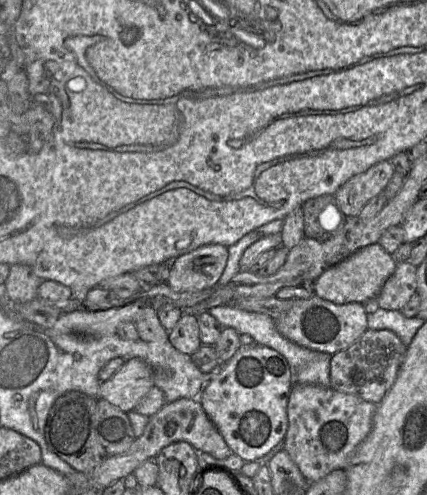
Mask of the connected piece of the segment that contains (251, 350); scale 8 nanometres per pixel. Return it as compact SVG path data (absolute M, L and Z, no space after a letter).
M243 345L226 363L220 365L216 372L205 375L207 383L199 401L234 454L246 462L253 462L266 456L283 442L288 430L287 407L292 390L292 373L282 354L268 346Z

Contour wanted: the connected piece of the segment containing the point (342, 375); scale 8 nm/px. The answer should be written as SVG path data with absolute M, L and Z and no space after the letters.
M367 329L349 348L332 355L330 387L378 405L395 382L406 350L407 347L391 330Z

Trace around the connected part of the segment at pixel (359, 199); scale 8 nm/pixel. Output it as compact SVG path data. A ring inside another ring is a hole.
M383 160L351 177L333 194L342 212L347 216L359 216L367 202L384 191L394 173L392 163Z

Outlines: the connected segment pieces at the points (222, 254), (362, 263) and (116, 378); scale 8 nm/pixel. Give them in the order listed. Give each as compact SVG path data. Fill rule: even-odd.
M220 244L200 246L172 260L166 283L177 292L201 291L214 287L227 260L228 247Z
M379 243L368 245L324 271L314 282L315 295L335 304L364 303L378 296L386 280L394 273L396 265L392 255Z
M131 358L111 378L100 383L98 398L127 413L135 408L153 386L150 366L140 358Z

